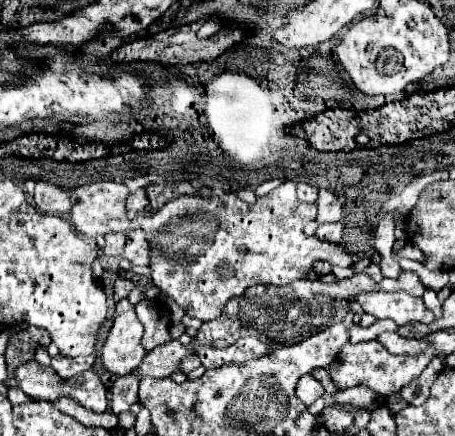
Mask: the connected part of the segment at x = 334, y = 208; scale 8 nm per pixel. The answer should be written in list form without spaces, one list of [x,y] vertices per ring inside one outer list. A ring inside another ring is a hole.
[[[320,190],[316,206],[318,206],[318,216],[316,216],[318,224],[338,222],[342,218],[342,202],[330,190]]]

